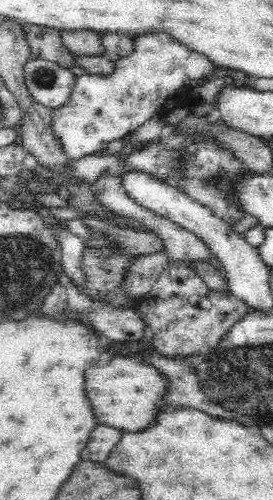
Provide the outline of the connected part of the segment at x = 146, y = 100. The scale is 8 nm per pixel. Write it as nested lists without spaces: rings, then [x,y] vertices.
[[[145,34],[134,39],[134,52],[126,58],[116,61],[113,70],[105,76],[78,75],[75,77],[76,83],[72,87],[72,93],[68,101],[60,107],[53,109],[51,128],[53,134],[58,138],[65,151],[68,160],[80,159],[86,155],[92,155],[106,149],[114,139],[121,139],[146,123],[147,119],[152,119],[154,115],[168,113],[178,107],[190,109],[194,103],[196,87],[214,81],[216,79],[216,66],[208,57],[201,54],[192,53],[184,45],[174,42],[174,39],[164,34]]]

